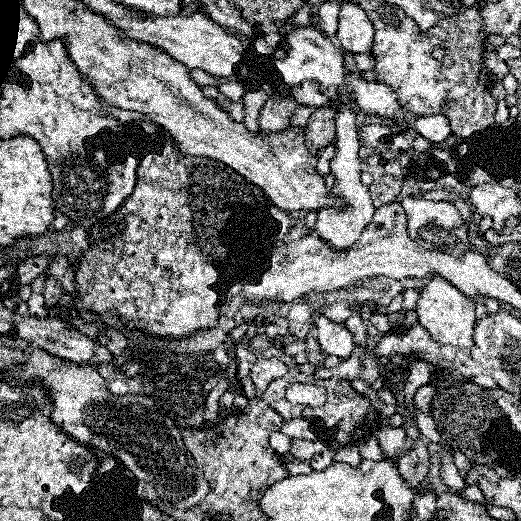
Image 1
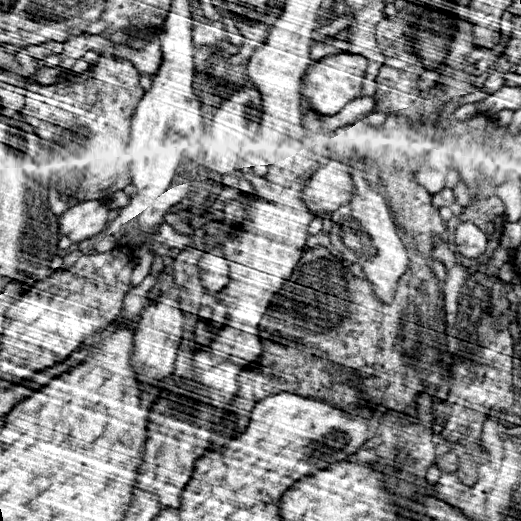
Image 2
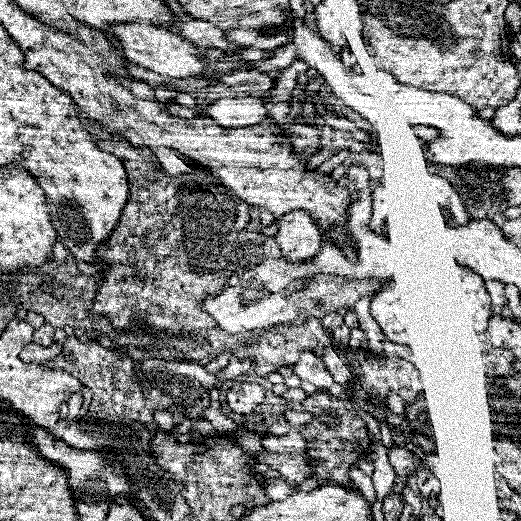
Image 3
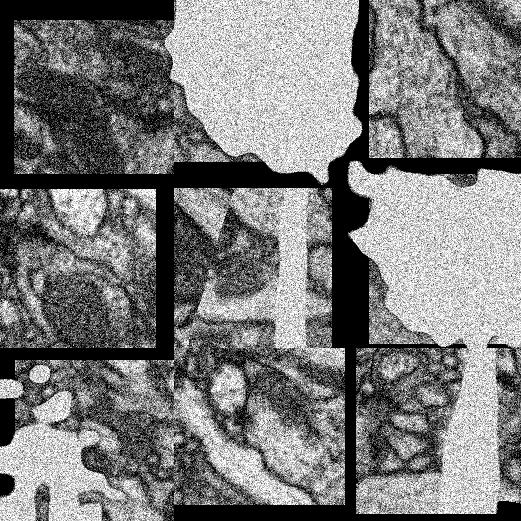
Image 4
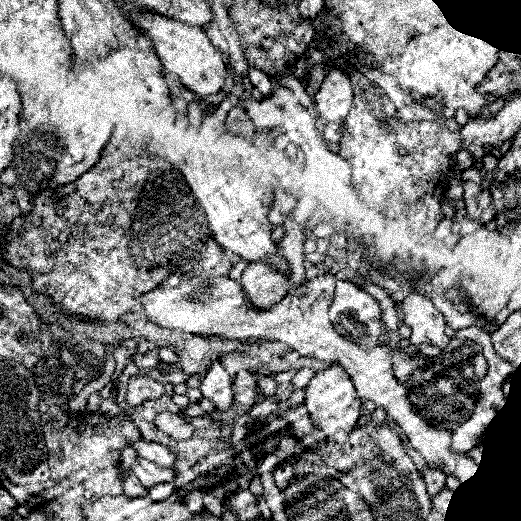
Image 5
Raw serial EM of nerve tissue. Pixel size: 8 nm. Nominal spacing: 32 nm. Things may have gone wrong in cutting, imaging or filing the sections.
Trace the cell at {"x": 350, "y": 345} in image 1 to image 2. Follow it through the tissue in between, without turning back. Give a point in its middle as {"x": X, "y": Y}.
{"x": 434, "y": 174}

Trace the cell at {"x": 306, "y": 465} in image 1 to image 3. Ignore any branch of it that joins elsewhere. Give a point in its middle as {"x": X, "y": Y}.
{"x": 278, "y": 489}

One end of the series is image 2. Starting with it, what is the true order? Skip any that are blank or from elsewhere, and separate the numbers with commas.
2, 3, 4, 5, 1

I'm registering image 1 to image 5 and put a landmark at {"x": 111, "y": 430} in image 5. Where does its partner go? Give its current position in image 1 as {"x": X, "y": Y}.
{"x": 250, "y": 423}

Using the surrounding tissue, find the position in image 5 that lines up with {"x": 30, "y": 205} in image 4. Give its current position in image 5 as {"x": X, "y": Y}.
{"x": 284, "y": 404}

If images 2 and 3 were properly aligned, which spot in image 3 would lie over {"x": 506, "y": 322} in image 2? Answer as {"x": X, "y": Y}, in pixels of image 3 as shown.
{"x": 160, "y": 420}

